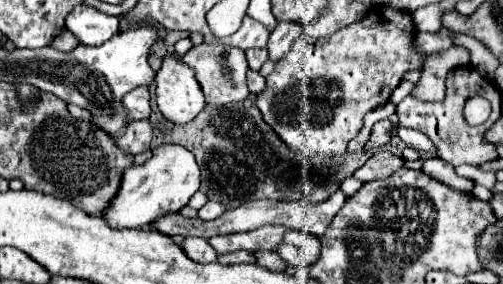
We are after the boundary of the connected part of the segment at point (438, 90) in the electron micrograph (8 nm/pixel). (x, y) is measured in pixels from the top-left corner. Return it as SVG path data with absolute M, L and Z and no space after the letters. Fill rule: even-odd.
M451 47L447 51L427 55L421 67L421 81L415 85L411 95L419 101L443 101L445 77L451 69L469 65L469 51L463 47Z

